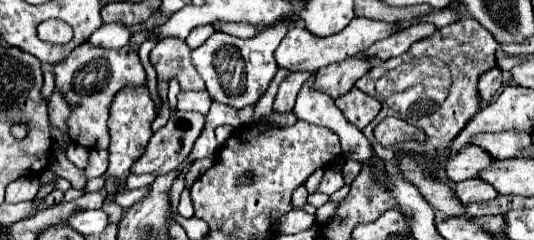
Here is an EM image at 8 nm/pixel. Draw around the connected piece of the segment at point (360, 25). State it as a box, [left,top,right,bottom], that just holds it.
[276,18,398,70]

